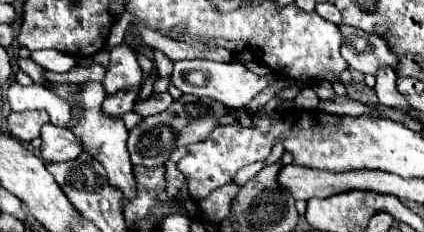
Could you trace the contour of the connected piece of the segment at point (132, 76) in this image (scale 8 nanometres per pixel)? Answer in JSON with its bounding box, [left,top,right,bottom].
[103,46,143,94]

